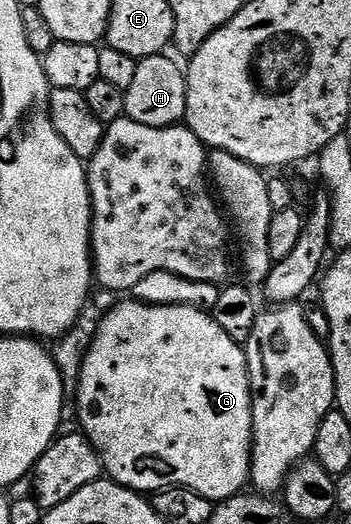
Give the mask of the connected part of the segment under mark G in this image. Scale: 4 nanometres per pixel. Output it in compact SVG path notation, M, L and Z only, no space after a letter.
M132 298L122 300L125 300L122 304L117 304L104 313L98 332L95 333L89 352L82 363L75 395L77 401L75 420L80 431L97 451L104 475L114 480L116 484L122 484L123 487L132 488L134 492L142 494L152 494L160 492L163 488L176 486L191 490L214 502L230 500L244 489L241 488L244 484L250 483L249 471L253 468L253 391L244 347L236 344L231 334L227 334L227 330L223 330L223 326L219 326L219 322L215 322L210 313L198 308L141 304Z

